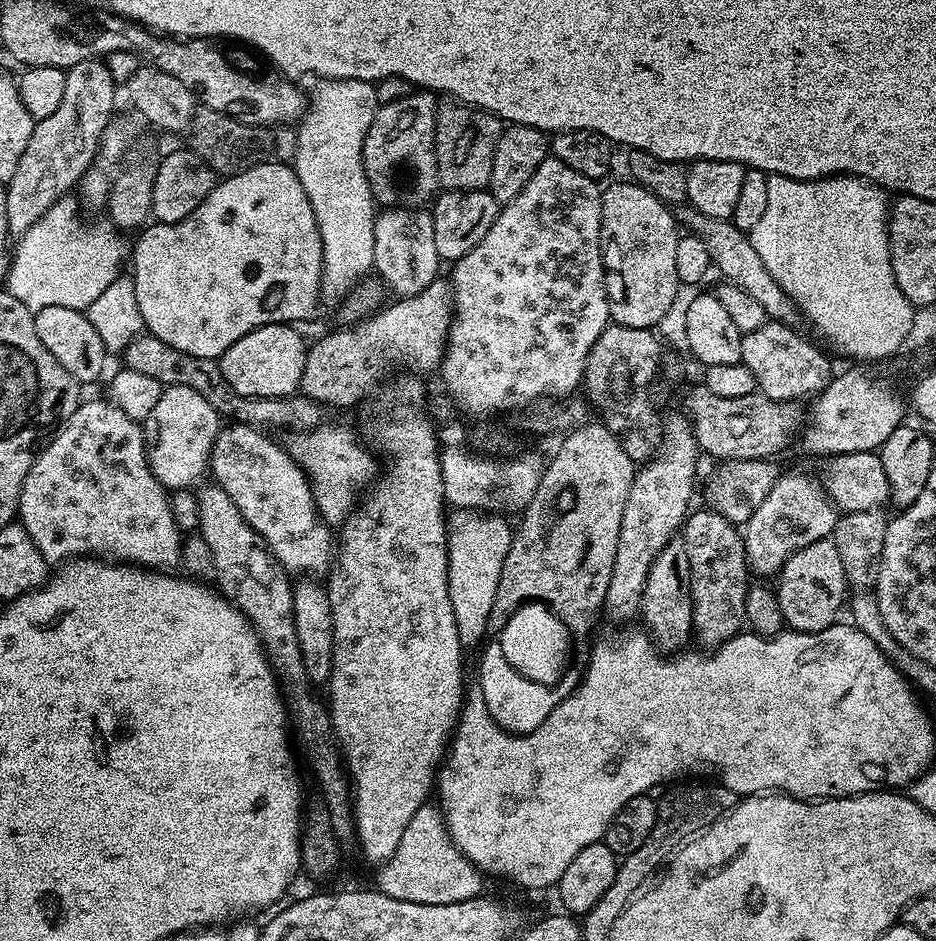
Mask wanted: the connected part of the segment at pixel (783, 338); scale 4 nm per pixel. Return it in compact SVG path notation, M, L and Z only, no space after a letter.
M768 320L758 330L741 335L740 363L754 374L757 389L772 400L800 402L803 396L815 397L834 375L831 362L796 330L791 324Z

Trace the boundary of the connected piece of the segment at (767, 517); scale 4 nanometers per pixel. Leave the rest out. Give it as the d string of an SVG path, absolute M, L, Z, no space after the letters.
M788 472L777 475L774 486L766 498L750 514L750 518L744 521L742 525L742 535L744 537L744 553L748 559L749 569L756 572L757 577L768 578L764 576L775 577L783 568L784 563L791 558L798 550L810 546L819 540L827 540L831 537L832 531L836 529L838 519L838 509L828 498L827 491L812 476L807 476L804 472Z

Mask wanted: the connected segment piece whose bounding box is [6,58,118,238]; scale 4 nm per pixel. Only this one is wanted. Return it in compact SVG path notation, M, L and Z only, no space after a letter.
M93 58L78 62L66 71L66 87L62 103L50 118L42 118L32 125L30 142L18 158L14 178L6 182L6 222L9 237L19 238L26 230L54 206L63 196L69 195L88 172L100 148L100 135L108 121L113 119L116 108L117 81L112 79L107 63Z

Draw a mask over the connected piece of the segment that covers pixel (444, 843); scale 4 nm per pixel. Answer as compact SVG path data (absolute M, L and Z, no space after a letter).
M425 804L410 818L410 826L402 833L398 850L383 864L379 865L379 891L390 898L402 898L402 902L423 904L445 904L466 902L485 891L483 875L462 855L452 840L439 807Z

